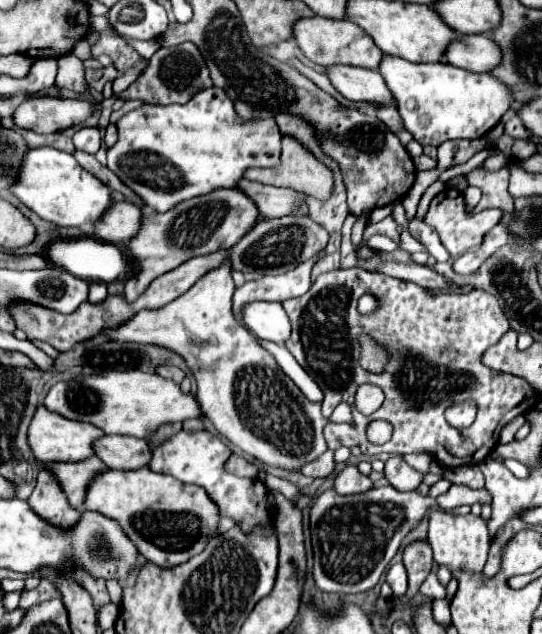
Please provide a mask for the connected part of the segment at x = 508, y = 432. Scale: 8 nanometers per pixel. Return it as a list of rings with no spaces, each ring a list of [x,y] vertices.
[[[520,415],[512,419],[506,427],[502,427],[502,431],[500,431],[500,443],[510,443],[514,439],[514,433],[524,425],[524,417]]]

